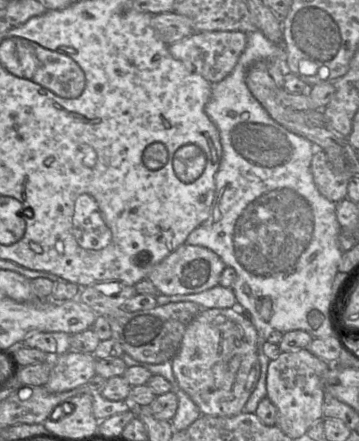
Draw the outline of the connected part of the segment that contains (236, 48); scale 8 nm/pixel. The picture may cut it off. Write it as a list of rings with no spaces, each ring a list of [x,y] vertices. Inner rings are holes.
[[[202,31],[168,45],[172,57],[183,62],[190,70],[211,84],[224,79],[236,66],[247,43],[247,33],[242,31]]]

